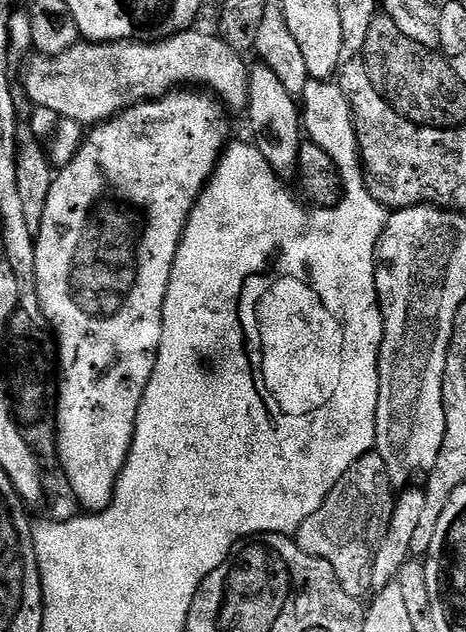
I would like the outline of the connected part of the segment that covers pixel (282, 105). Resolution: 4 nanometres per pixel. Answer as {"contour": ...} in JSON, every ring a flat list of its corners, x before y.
{"contour":[[257,64,249,72,249,126,253,129,252,141,257,151,271,164,279,176,292,175,297,169,299,152,303,141,303,110,298,99,283,88,279,76,271,68]]}

